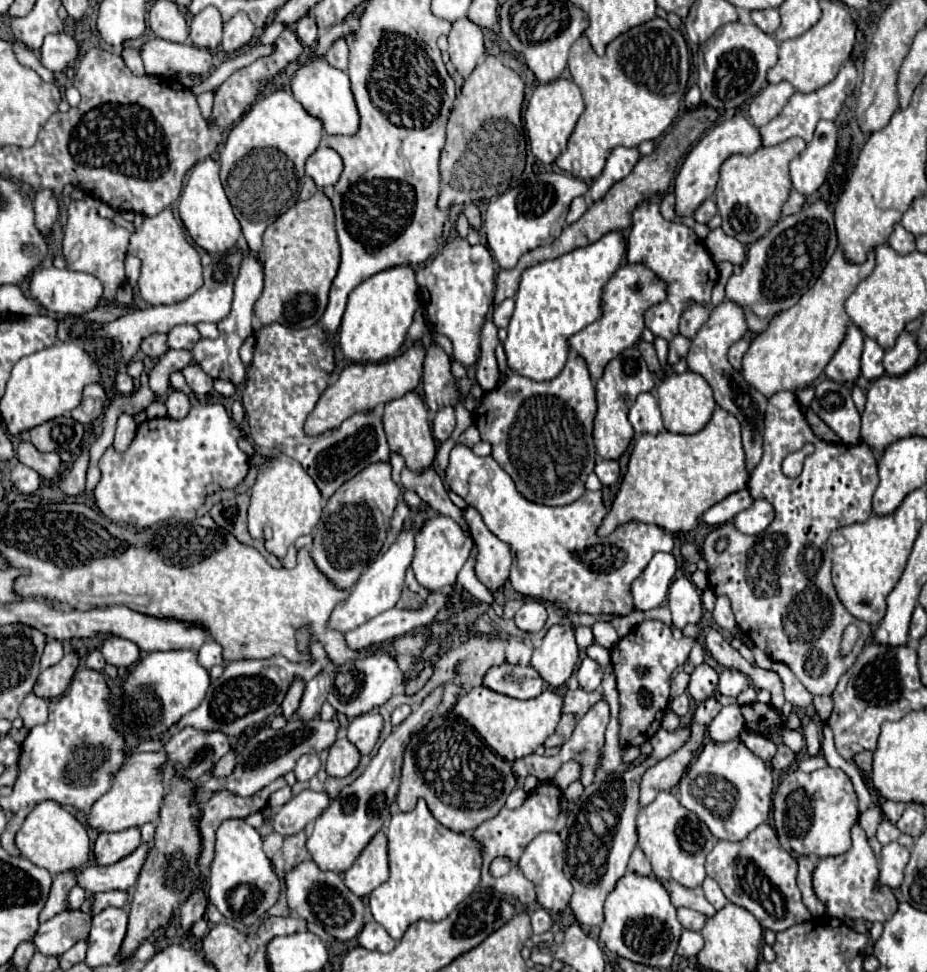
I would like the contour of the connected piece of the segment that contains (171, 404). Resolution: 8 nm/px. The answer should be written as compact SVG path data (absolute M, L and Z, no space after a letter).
M175 389L167 395L165 405L167 405L167 417L171 417L171 419L183 419L191 409L189 397L181 391L175 391Z

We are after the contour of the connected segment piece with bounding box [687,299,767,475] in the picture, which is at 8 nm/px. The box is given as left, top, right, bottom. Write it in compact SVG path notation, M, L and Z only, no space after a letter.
M725 299L723 303L719 303L711 309L709 319L701 325L701 329L693 337L691 351L687 355L687 363L689 363L691 371L703 375L709 381L709 385L713 387L713 393L715 393L715 403L721 409L729 411L741 423L741 439L743 439L743 447L745 447L745 467L747 467L747 473L751 475L763 457L763 429L765 429L763 415L765 415L767 399L759 391L749 387L743 381L743 377L739 375L739 371L735 371L727 361L729 345L735 343L737 339L745 337L745 333L747 333L745 313L741 311L741 307L737 307L737 303L729 303L729 299Z

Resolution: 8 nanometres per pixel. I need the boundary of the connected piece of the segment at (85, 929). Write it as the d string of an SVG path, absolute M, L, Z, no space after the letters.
M63 911L49 919L47 923L41 923L33 943L39 953L43 955L63 955L67 949L71 949L77 941L85 941L91 929L91 915L83 911Z

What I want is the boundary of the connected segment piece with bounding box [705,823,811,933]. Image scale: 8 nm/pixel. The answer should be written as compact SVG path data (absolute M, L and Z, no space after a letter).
M761 823L761 827L751 831L749 839L743 839L741 843L717 841L713 851L707 855L705 869L707 875L719 883L725 897L731 903L747 909L763 929L781 933L811 919L795 883L797 861L779 845L777 833L769 823Z

